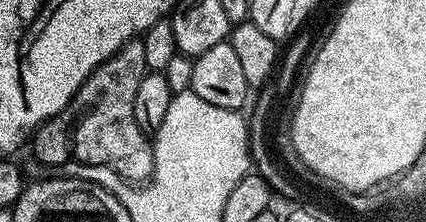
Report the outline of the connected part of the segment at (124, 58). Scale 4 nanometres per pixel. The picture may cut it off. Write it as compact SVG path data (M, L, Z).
M134 37L124 43L116 53L103 65L99 65L83 81L83 85L75 93L73 102L46 123L37 128L31 139L33 151L41 163L65 163L68 159L77 158L78 164L94 163L113 167L124 179L145 181L153 173L153 144L150 136L135 121L135 93L139 89L139 81L147 74L144 61L144 45L140 38Z

